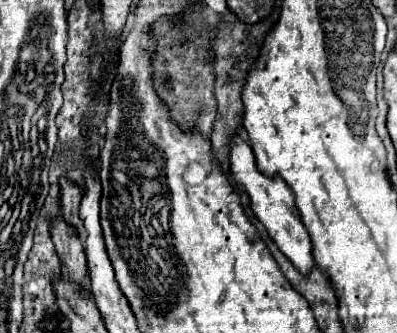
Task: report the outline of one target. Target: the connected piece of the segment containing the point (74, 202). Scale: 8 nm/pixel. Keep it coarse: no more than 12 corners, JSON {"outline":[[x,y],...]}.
{"outline":[[61,179],[61,213],[77,233],[83,233],[79,217],[83,191],[69,179]]}

